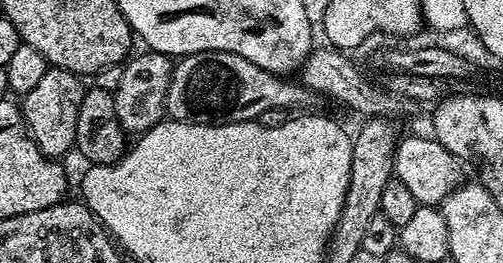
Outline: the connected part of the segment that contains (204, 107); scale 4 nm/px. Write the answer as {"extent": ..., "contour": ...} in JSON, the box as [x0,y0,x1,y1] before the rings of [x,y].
{"extent":[165,52,317,123],"contour":[[[193,52],[191,55],[182,56],[171,68],[165,115],[168,120],[177,123],[249,123],[258,120],[259,115],[265,113],[265,109],[314,108],[311,106],[317,100],[317,95],[307,90],[301,82],[290,83],[289,80],[290,78],[266,71],[252,61],[246,60],[245,57],[238,56],[237,53]]]}

